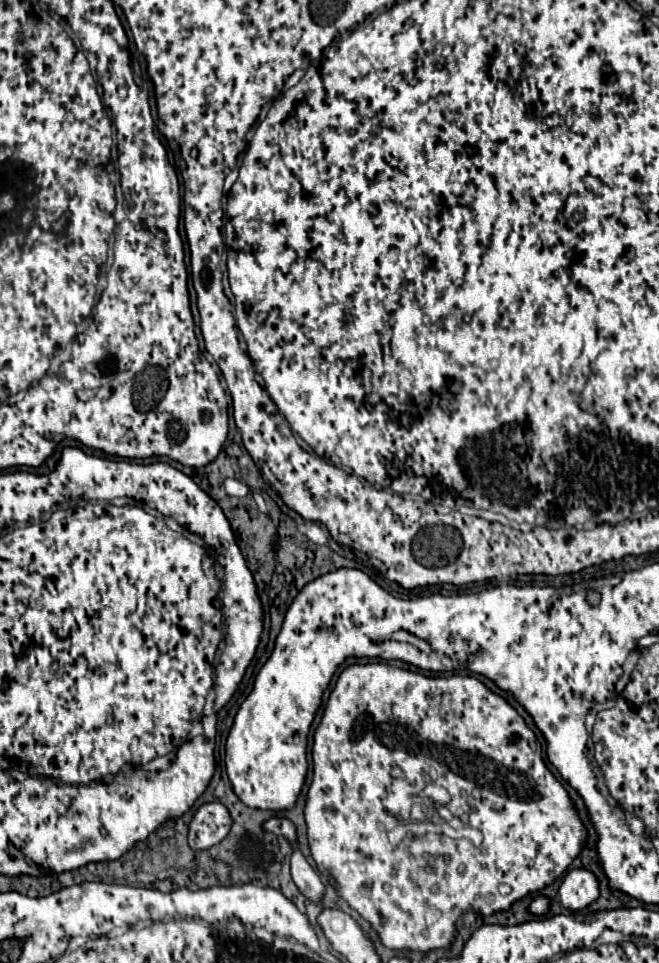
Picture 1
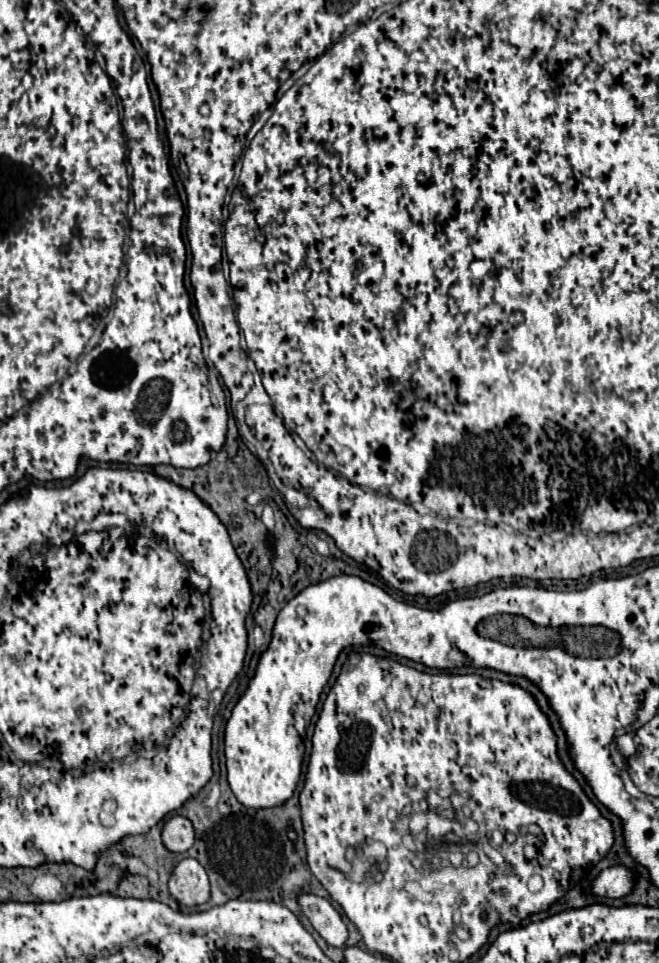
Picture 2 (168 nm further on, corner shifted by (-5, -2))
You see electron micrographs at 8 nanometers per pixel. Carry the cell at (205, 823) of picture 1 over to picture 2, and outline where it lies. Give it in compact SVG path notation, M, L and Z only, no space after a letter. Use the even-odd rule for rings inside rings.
M194 858L182 860L168 880L168 894L188 908L206 904L210 900L210 884L200 862Z

